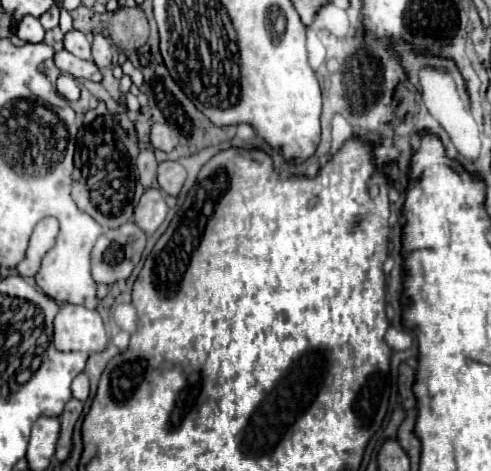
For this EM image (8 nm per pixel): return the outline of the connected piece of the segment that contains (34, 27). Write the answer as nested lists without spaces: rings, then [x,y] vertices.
[[[24,17],[22,23],[18,25],[16,37],[26,41],[26,43],[42,43],[44,41],[44,27],[40,25],[40,21],[36,17]]]

